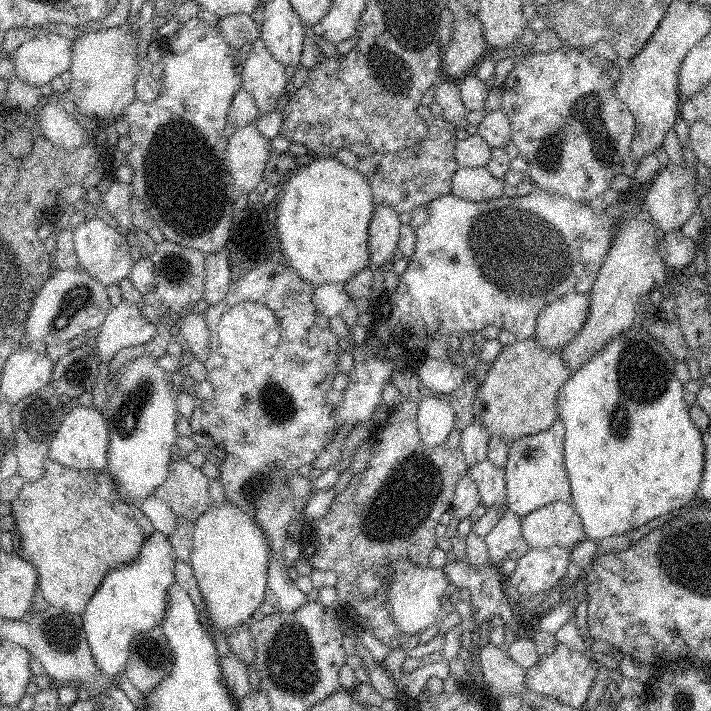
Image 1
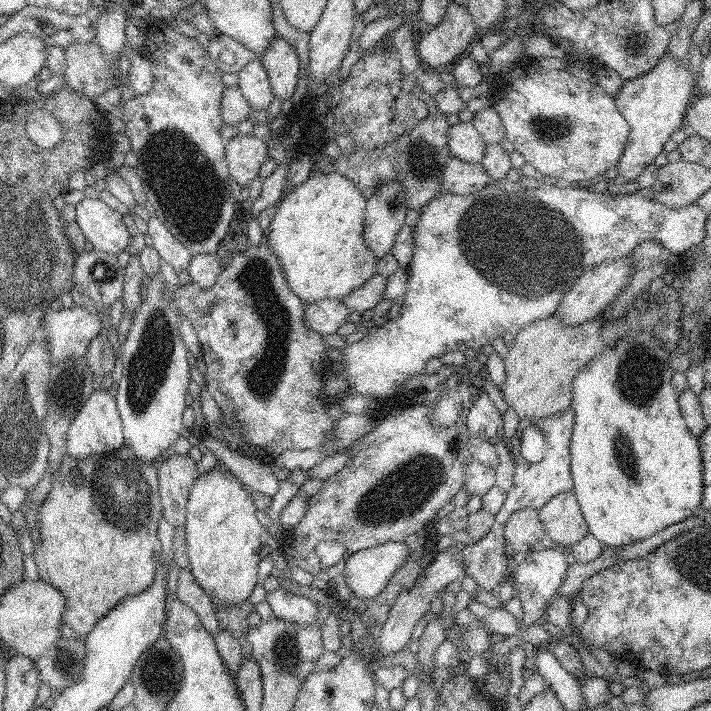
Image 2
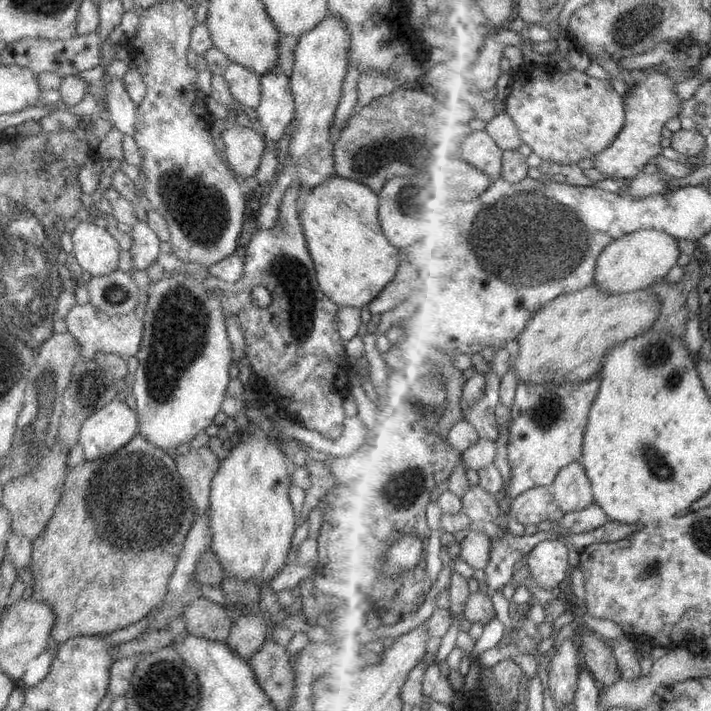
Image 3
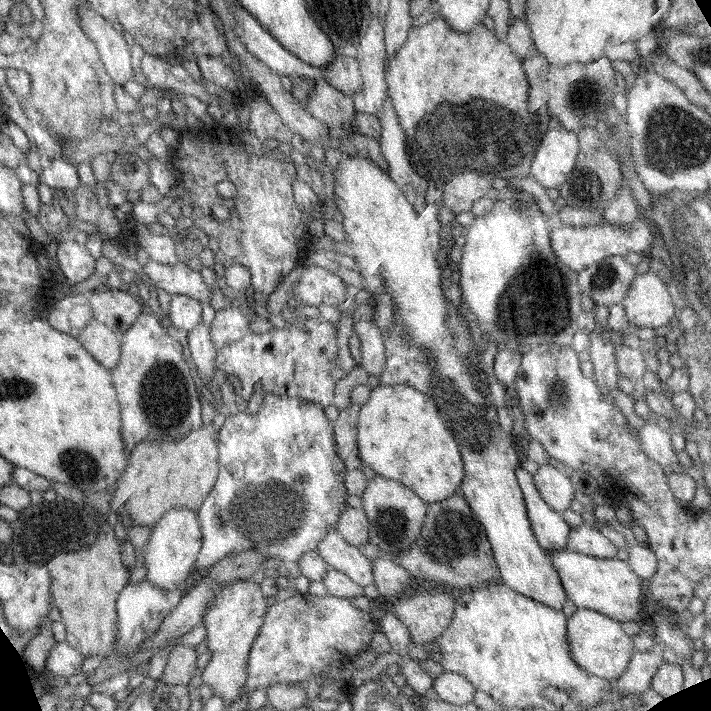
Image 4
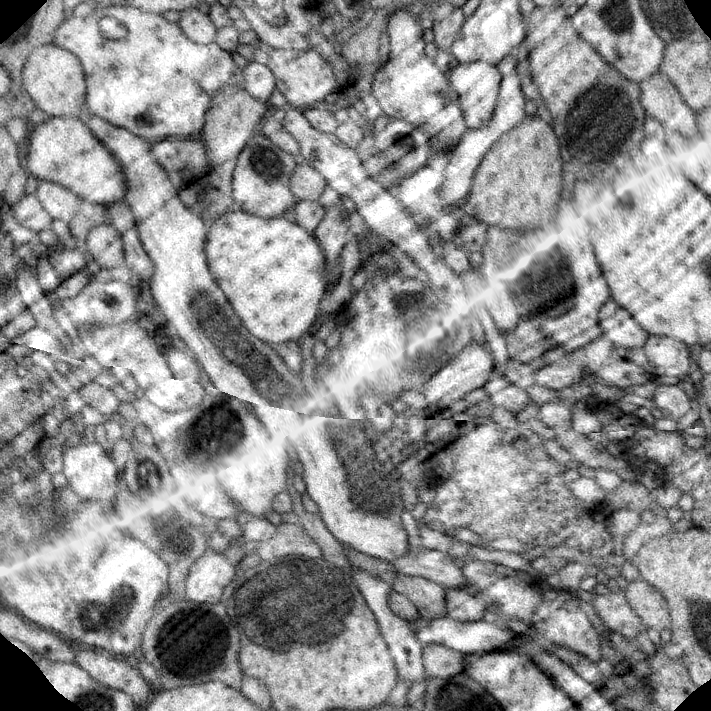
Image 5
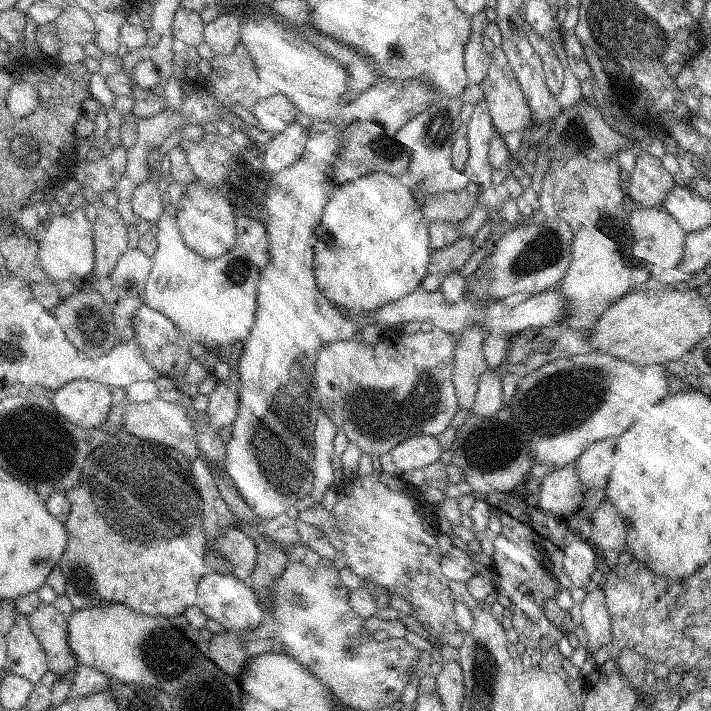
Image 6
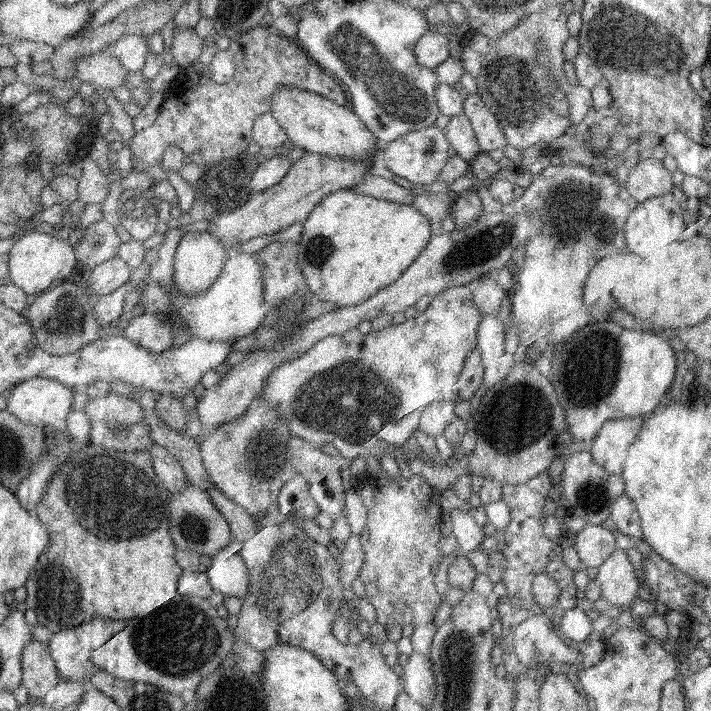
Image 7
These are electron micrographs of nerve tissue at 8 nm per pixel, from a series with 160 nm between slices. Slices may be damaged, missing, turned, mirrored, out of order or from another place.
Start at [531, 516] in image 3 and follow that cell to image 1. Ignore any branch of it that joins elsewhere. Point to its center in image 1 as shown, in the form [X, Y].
[503, 541]

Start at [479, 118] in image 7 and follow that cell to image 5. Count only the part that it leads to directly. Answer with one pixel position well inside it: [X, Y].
[302, 78]

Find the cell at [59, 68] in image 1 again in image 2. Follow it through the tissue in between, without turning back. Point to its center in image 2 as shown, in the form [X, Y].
[15, 63]

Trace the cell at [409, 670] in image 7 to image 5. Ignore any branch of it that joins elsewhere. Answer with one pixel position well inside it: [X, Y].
[647, 602]

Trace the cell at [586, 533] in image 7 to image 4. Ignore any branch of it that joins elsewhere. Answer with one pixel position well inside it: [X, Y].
[76, 261]

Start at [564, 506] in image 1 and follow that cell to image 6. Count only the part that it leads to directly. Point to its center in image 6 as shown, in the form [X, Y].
[595, 463]

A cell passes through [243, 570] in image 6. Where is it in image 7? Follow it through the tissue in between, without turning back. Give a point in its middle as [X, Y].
[198, 527]

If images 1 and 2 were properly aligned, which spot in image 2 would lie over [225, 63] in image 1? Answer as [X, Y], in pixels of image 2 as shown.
[217, 80]

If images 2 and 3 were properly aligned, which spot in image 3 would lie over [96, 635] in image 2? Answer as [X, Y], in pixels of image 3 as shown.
[67, 645]

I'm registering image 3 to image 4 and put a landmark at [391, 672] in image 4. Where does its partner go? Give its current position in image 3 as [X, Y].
[510, 44]

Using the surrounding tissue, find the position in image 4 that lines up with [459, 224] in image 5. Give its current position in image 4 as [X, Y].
[224, 460]

